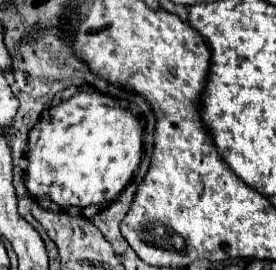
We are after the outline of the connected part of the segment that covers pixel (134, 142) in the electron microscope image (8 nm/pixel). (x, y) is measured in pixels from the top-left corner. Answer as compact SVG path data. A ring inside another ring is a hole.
M75 92L69 100L49 108L29 132L29 148L25 154L29 166L25 170L25 186L33 198L47 194L57 206L65 210L73 206L101 206L107 200L119 198L119 192L123 192L135 174L135 168L139 168L141 154L143 128L139 118L129 108L119 106L111 96L101 92Z

